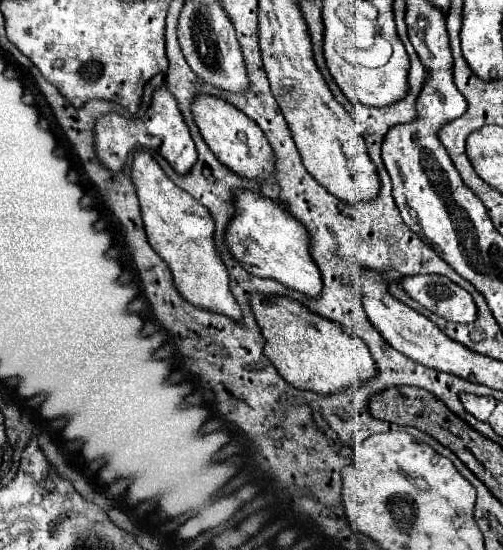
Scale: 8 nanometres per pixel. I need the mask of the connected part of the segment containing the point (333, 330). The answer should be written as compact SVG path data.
M249 294L249 300L265 338L263 356L267 356L283 380L295 388L313 390L317 394L335 394L349 388L357 378L369 380L377 374L367 344L361 338L347 336L337 322L333 324L331 320L313 314L303 304L285 296L259 298L259 294Z

